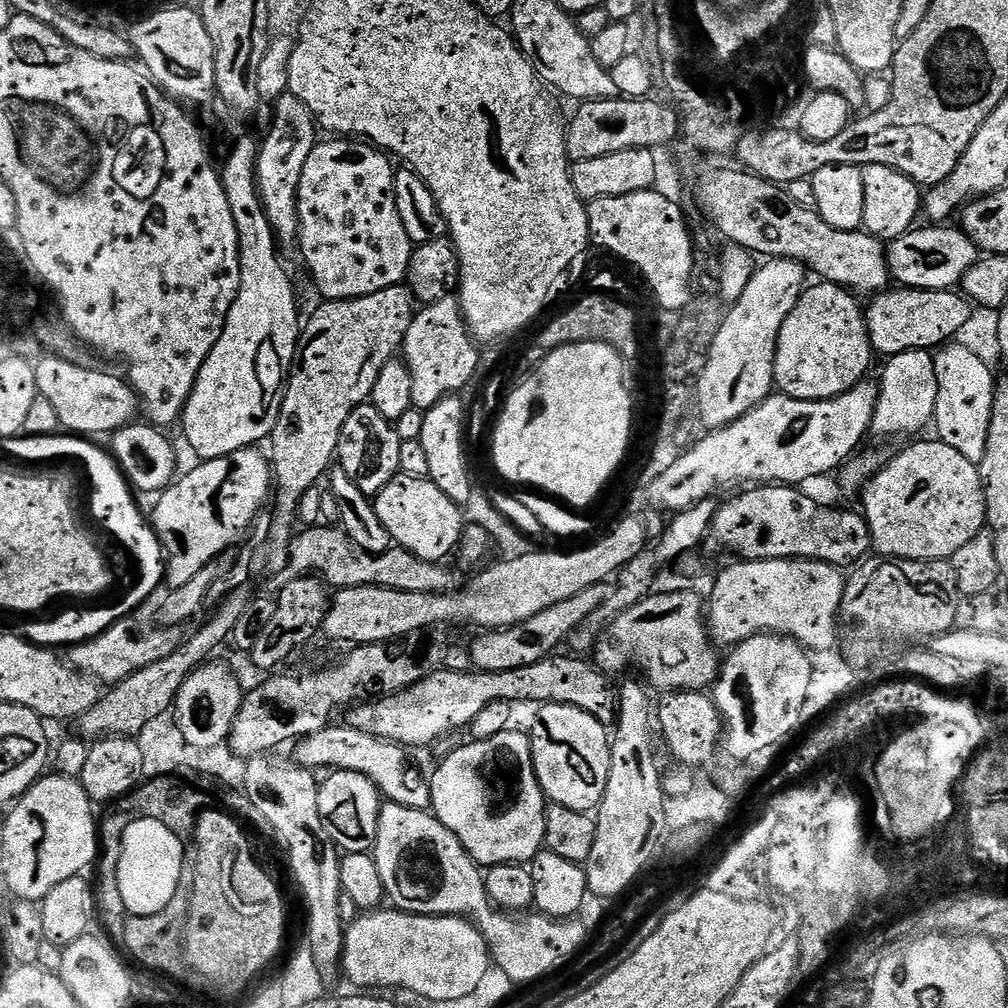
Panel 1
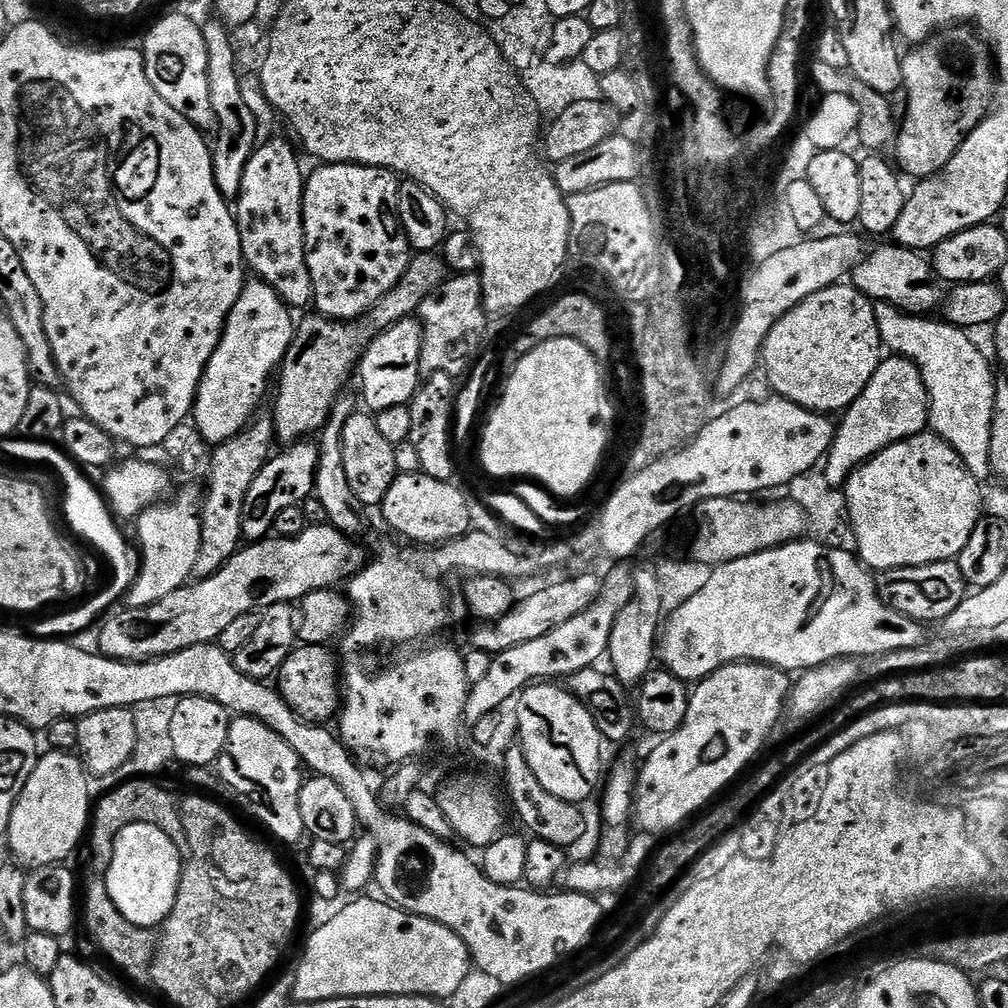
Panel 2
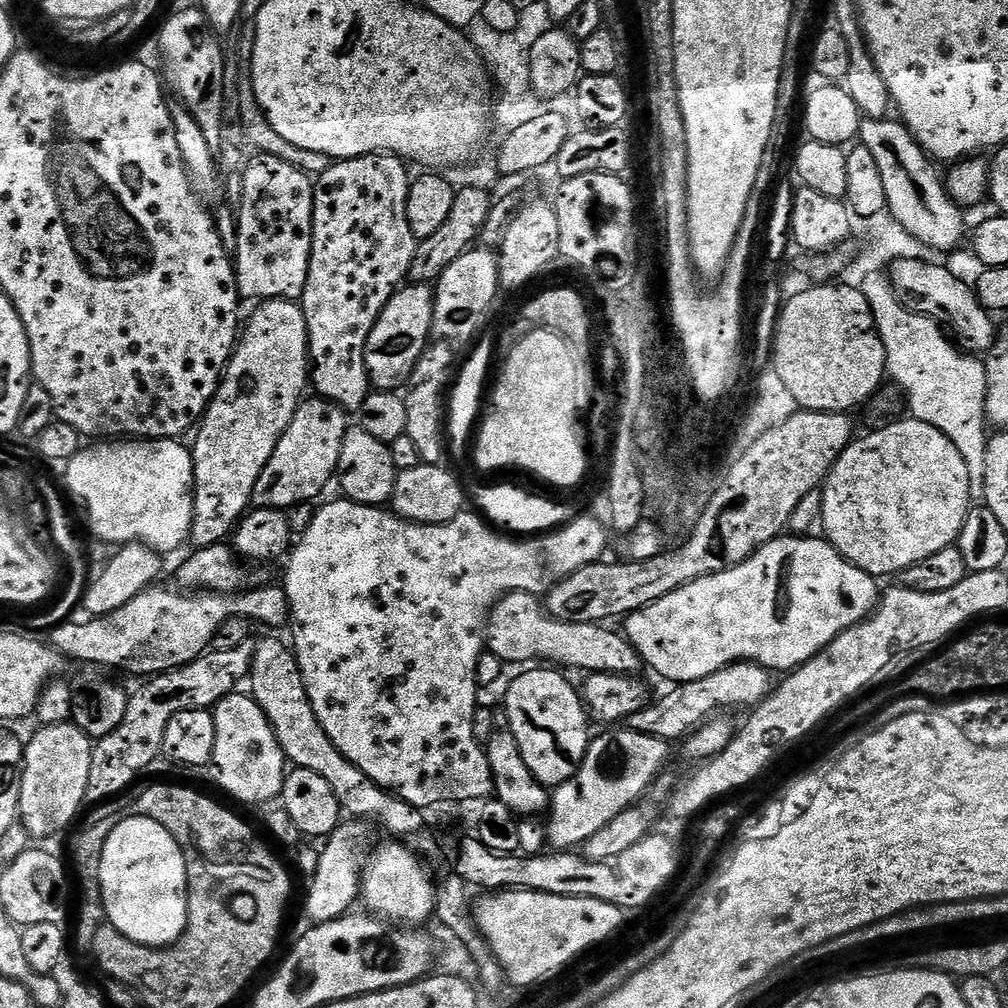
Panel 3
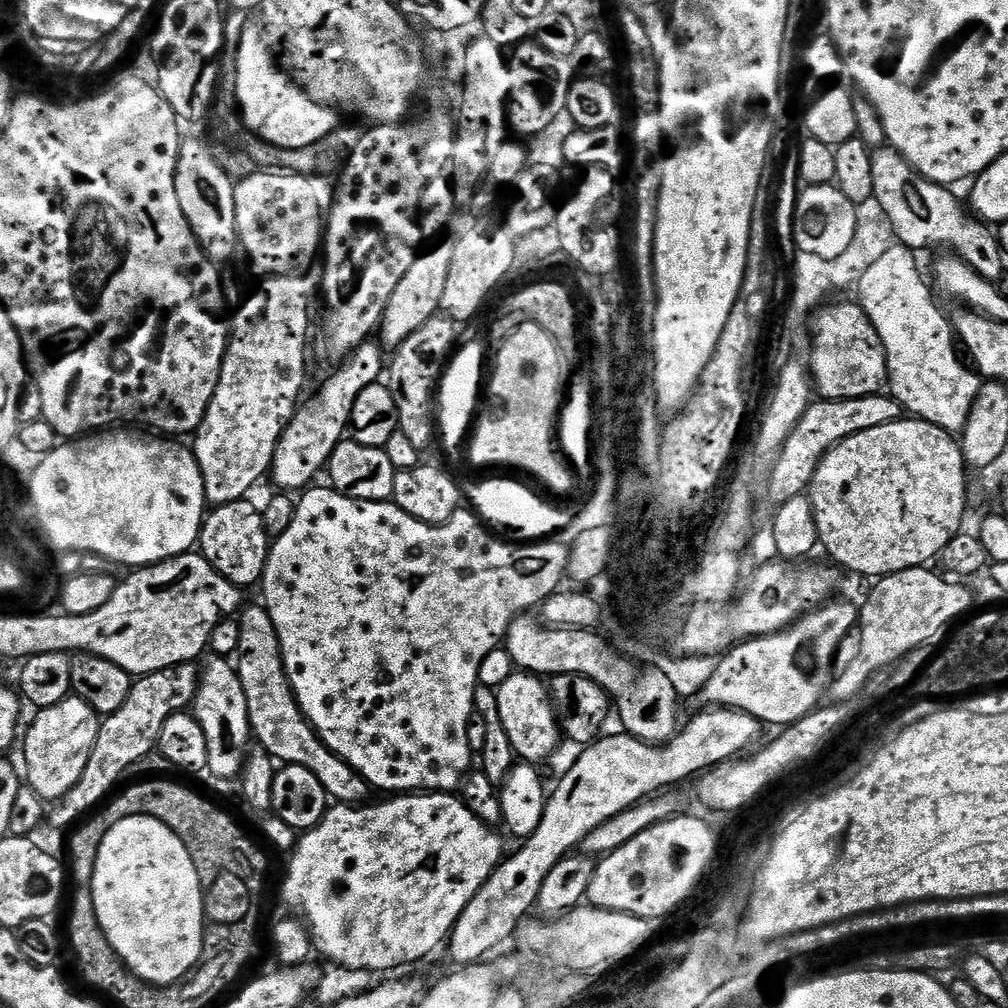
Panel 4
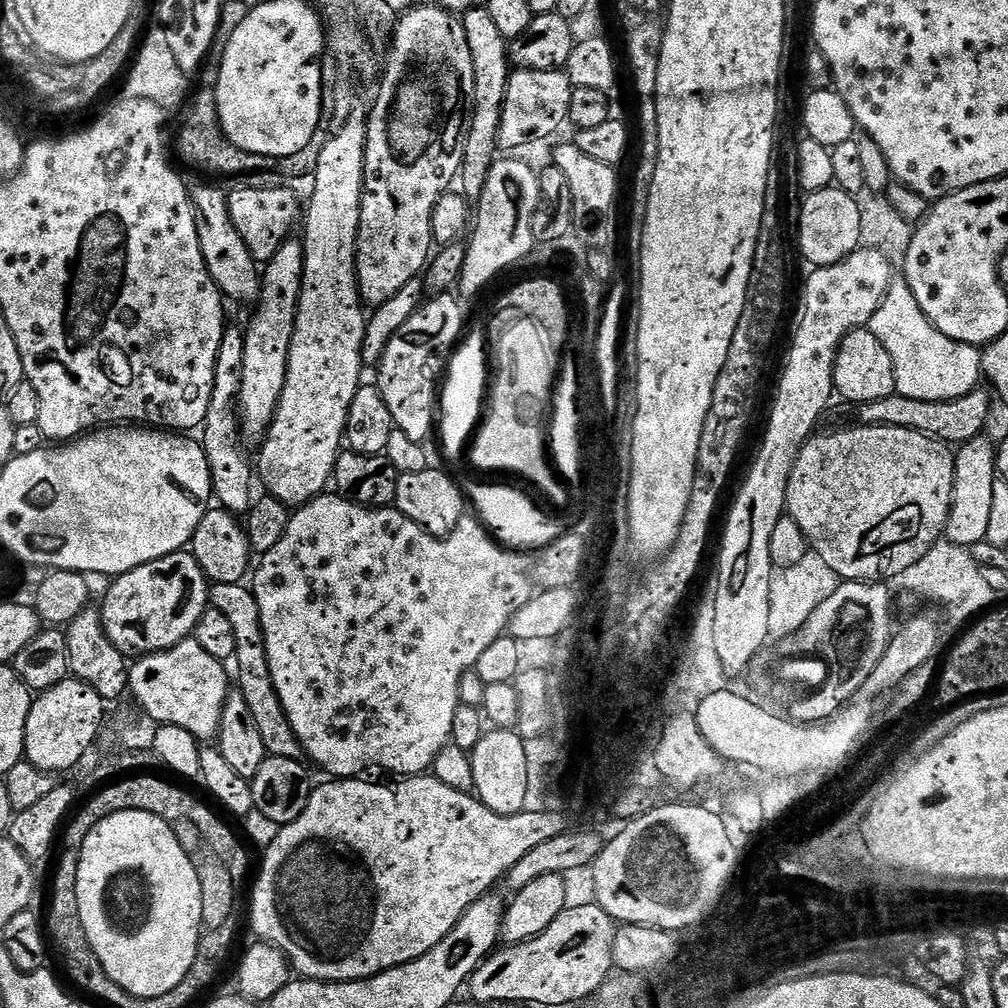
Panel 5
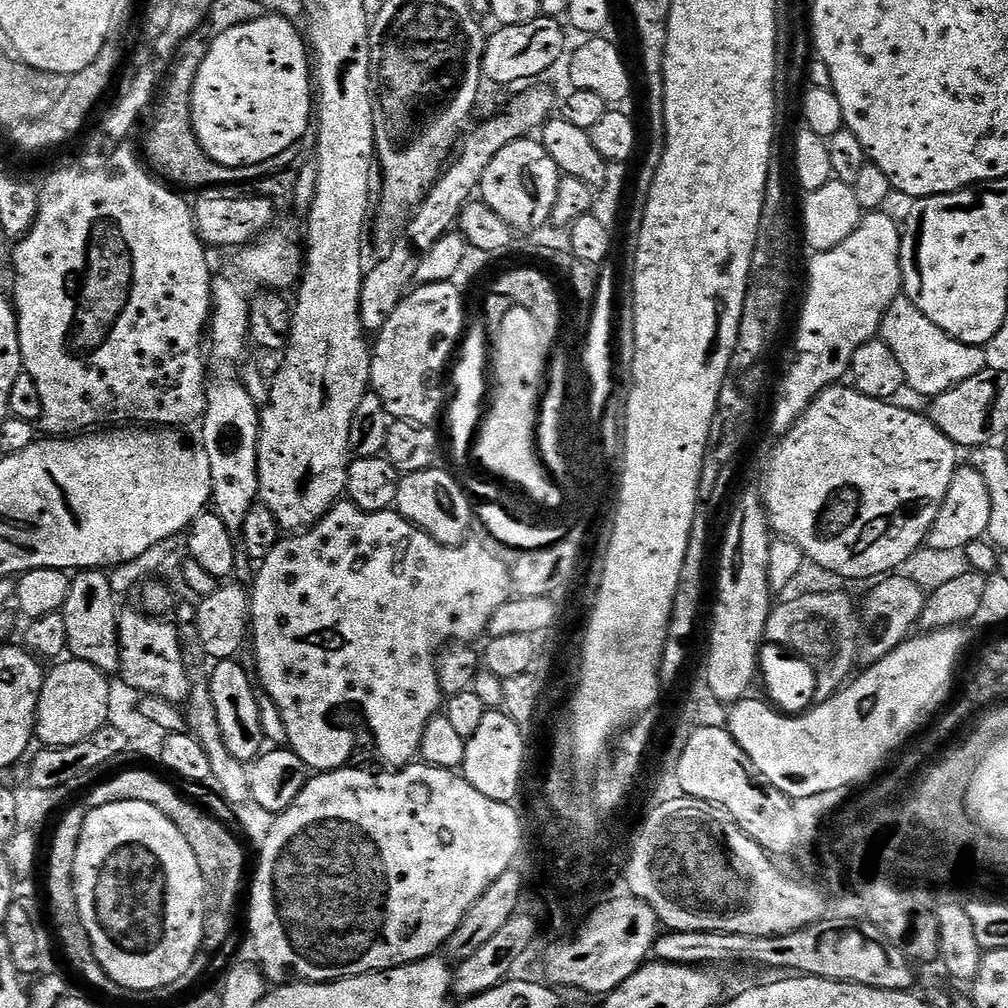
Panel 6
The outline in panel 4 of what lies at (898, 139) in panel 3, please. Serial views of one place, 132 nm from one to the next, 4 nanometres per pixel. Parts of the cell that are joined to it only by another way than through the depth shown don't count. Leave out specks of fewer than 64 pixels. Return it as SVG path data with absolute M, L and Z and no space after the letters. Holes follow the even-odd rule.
M885 146L879 150L873 151L872 165L874 166L874 199L882 202L882 210L886 210L886 218L890 218L892 231L895 239L901 244L913 250L920 248L944 248L949 253L955 254L969 264L976 273L984 280L1000 282L1004 276L1004 260L1006 254L1000 248L1000 237L987 223L981 222L975 215L969 214L960 205L960 200L955 196L951 187L935 184L919 176L902 158L891 148Z

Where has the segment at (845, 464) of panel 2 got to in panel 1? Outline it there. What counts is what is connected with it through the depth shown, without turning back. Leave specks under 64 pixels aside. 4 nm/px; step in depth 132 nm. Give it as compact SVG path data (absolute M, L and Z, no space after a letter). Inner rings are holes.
M928 350L900 352L887 357L888 365L878 376L878 402L870 429L876 436L912 436L933 423L938 398L938 378L933 353Z

